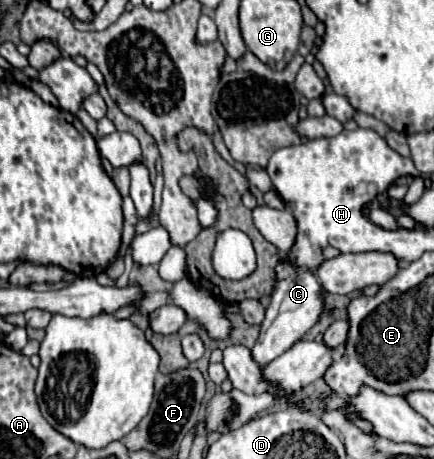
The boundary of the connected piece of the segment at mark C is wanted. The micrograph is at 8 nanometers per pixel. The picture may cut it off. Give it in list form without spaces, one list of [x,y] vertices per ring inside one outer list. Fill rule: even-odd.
[[[279,258],[277,278],[279,280],[277,280],[275,292],[271,294],[271,304],[267,306],[267,314],[265,314],[265,320],[261,324],[261,336],[251,350],[253,360],[261,368],[265,368],[271,360],[281,356],[285,350],[289,350],[319,320],[319,314],[321,314],[321,308],[323,308],[321,286],[311,272],[297,270],[289,262]]]

